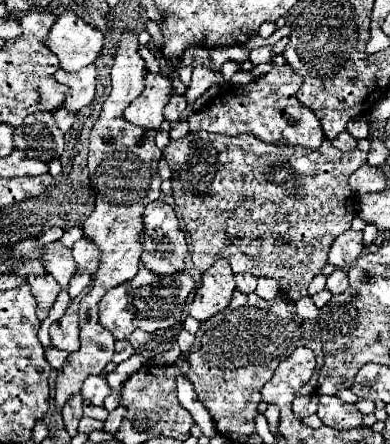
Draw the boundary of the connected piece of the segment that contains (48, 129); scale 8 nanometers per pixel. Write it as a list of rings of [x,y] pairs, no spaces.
[[[36,111],[14,129],[14,143],[16,149],[30,149],[34,157],[40,157],[42,147],[42,161],[48,163],[60,157],[64,149],[64,133],[58,129],[52,111]]]

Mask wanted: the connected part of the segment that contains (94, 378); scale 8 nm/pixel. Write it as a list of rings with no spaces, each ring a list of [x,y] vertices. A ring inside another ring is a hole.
[[[90,375],[90,377],[84,381],[80,393],[82,393],[82,397],[88,399],[90,403],[94,403],[94,405],[102,405],[104,399],[110,395],[106,377],[104,377],[104,375]]]

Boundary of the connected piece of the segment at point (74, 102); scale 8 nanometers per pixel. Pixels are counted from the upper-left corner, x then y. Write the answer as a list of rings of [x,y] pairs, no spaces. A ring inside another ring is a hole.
[[[86,65],[80,71],[74,71],[74,73],[58,69],[54,79],[68,87],[68,93],[66,93],[66,99],[64,99],[64,107],[68,111],[76,113],[92,101],[94,85],[96,85],[96,67],[94,65]]]

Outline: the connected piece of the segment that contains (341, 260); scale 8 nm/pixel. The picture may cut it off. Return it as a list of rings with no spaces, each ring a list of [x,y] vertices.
[[[346,231],[342,237],[338,237],[330,249],[328,263],[332,263],[336,269],[346,269],[350,267],[364,251],[362,243],[362,233],[356,231]]]

